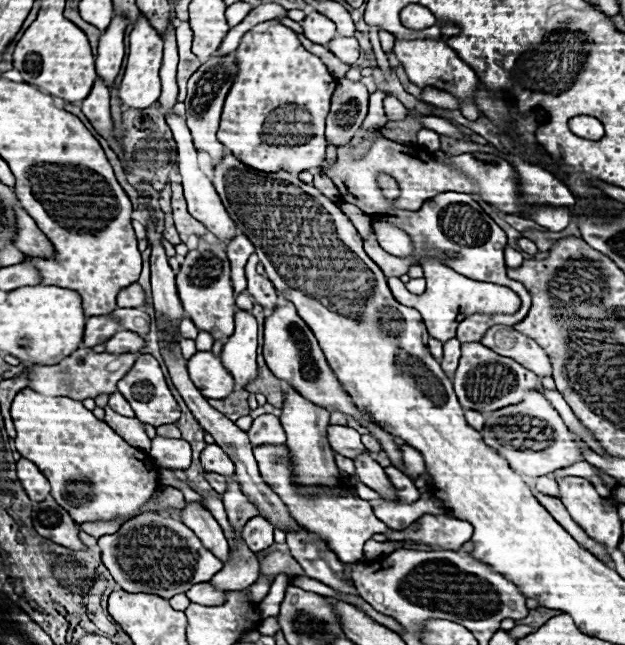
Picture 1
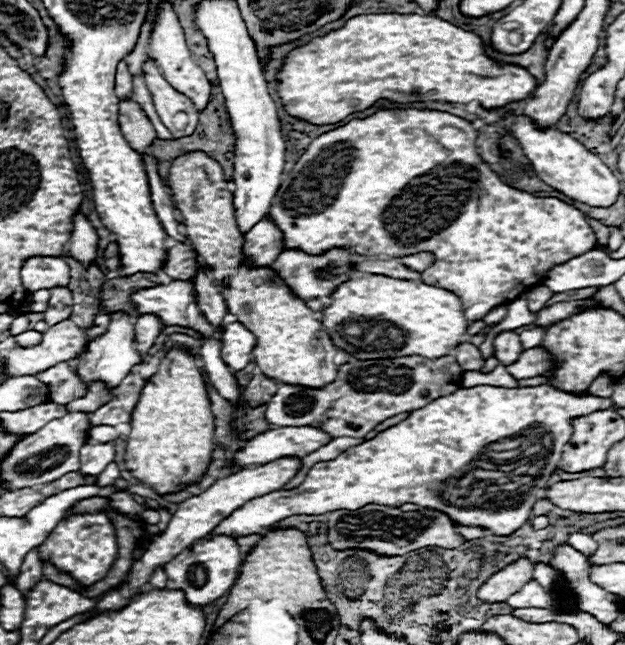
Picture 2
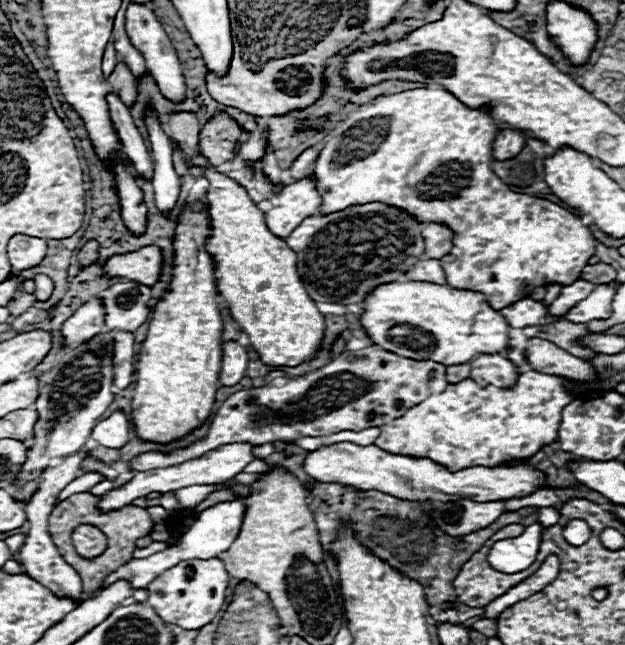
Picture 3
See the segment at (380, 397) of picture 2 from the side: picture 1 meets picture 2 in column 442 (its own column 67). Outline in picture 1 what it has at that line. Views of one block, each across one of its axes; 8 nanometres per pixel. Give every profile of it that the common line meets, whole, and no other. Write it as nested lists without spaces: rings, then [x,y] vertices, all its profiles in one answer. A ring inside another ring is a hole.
[[[78,348],[72,352],[68,358],[64,358],[56,366],[38,366],[38,364],[28,364],[30,368],[30,386],[48,396],[70,396],[74,400],[86,400],[86,398],[96,398],[98,394],[112,394],[116,390],[118,380],[126,376],[126,372],[132,368],[136,362],[138,354],[122,354],[122,356],[112,356],[112,354],[94,354],[84,348]]]

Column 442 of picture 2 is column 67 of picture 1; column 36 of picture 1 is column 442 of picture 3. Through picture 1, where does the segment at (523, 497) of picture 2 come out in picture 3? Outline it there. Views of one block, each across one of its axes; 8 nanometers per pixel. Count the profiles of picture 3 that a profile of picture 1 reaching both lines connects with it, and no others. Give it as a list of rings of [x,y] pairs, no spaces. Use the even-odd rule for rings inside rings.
[[[526,370],[512,388],[496,388],[496,386],[478,388],[478,384],[472,378],[466,378],[458,384],[448,384],[448,388],[442,394],[430,396],[422,404],[410,408],[410,412],[406,412],[404,416],[382,426],[382,432],[376,438],[374,446],[390,454],[410,458],[430,458],[432,462],[448,468],[450,472],[458,472],[472,466],[504,468],[512,460],[530,460],[546,444],[558,440],[560,412],[572,400],[572,396],[564,392],[562,382],[564,378],[560,376]]]

